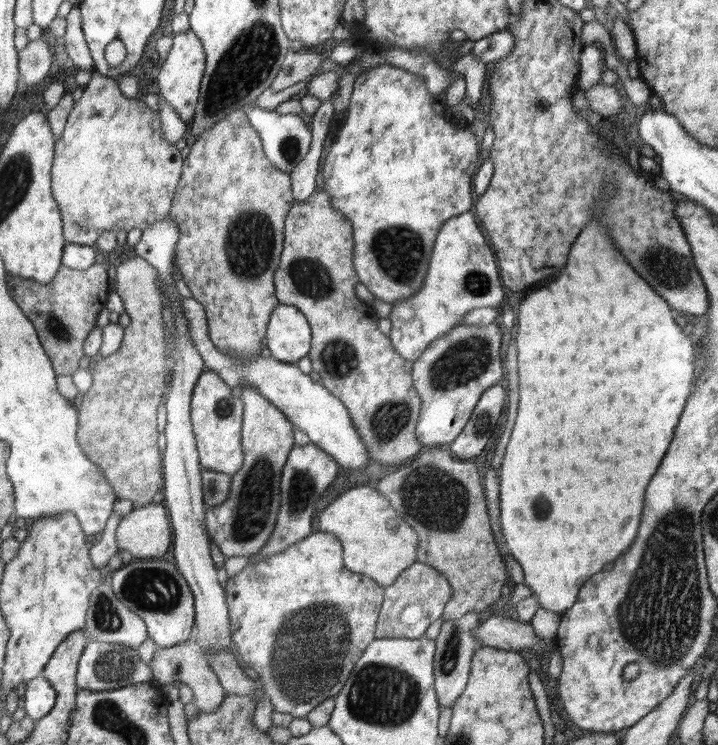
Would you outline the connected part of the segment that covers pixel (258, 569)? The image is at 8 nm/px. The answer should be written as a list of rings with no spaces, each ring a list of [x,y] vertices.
[[[324,531],[310,533],[304,540],[289,546],[282,552],[265,556],[256,562],[250,561],[238,574],[228,577],[225,595],[229,610],[231,640],[236,644],[243,663],[258,673],[259,680],[257,682],[263,688],[263,691],[266,692],[272,705],[274,705],[274,711],[281,714],[290,714],[293,717],[304,718],[315,706],[318,706],[324,700],[331,697],[335,698],[344,687],[358,658],[362,657],[364,650],[374,641],[376,624],[381,604],[385,597],[385,588],[364,574],[348,570],[343,561],[343,546],[340,539],[335,534]]]

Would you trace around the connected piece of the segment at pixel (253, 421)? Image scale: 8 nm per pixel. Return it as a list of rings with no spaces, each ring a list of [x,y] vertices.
[[[241,384],[243,420],[241,445],[243,463],[238,472],[231,476],[228,498],[218,506],[205,511],[205,525],[209,538],[220,552],[232,556],[255,555],[270,538],[280,508],[280,481],[283,466],[294,447],[295,426],[286,419],[267,398],[264,398],[249,384]]]

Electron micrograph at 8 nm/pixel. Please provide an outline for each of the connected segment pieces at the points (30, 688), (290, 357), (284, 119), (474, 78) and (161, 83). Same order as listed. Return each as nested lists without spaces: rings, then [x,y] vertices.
[[[38,676],[26,684],[24,710],[35,723],[46,716],[54,706],[56,692],[43,676]]]
[[[279,304],[270,315],[265,338],[272,357],[296,364],[310,352],[311,326],[298,308]]]
[[[254,105],[245,106],[242,109],[245,110],[247,119],[261,138],[265,158],[268,158],[276,169],[282,170],[290,175],[292,169],[310,151],[311,129],[308,128],[306,122],[294,113],[279,115],[275,110],[269,111]]]
[[[469,53],[450,61],[448,68],[463,75],[466,82],[466,100],[470,105],[476,107],[482,98],[482,90],[484,90],[486,63],[479,61],[472,53]]]
[[[187,30],[175,34],[173,45],[158,74],[158,90],[165,101],[174,109],[174,114],[185,123],[191,122],[195,113],[195,106],[200,96],[201,80],[204,74],[206,55],[202,41],[192,32]]]

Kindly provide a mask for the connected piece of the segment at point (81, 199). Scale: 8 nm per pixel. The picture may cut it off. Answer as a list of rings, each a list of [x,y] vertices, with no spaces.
[[[94,70],[82,97],[73,103],[63,135],[55,142],[51,191],[63,222],[68,243],[94,246],[104,230],[146,230],[168,215],[182,169],[181,151],[163,137],[160,113],[136,98],[126,98],[117,79]]]

